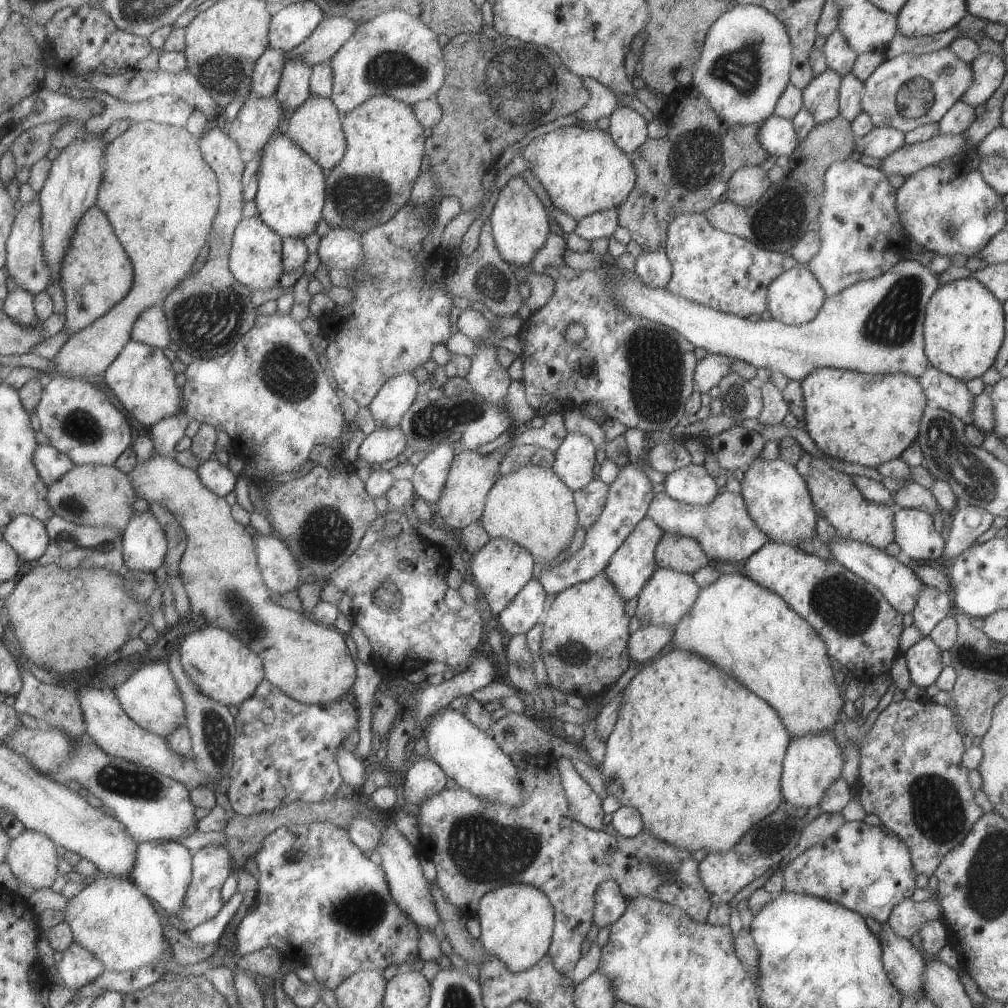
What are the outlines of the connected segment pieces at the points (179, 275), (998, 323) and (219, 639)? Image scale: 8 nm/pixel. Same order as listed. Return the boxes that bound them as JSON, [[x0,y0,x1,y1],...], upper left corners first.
[[43,121,219,378],[922,276,1004,382],[180,626,264,707]]

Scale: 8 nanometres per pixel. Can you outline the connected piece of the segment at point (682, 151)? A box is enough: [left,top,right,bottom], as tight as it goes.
[616,84,769,251]

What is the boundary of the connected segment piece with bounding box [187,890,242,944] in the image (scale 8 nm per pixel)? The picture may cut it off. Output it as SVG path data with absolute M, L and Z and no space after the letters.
M236 890L231 895L231 898L223 903L223 906L221 906L213 918L198 924L187 932L189 938L197 944L217 943L219 938L223 936L229 924L229 919L235 914L241 902L240 892Z

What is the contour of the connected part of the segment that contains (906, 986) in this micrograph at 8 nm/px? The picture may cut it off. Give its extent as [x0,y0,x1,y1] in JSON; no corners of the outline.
[877,924,925,997]

